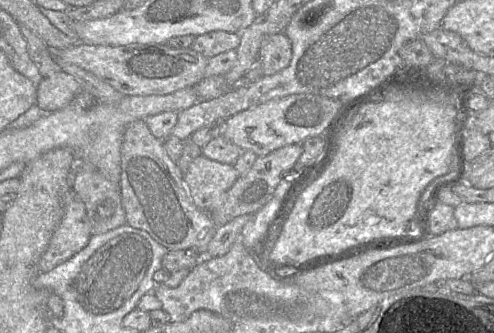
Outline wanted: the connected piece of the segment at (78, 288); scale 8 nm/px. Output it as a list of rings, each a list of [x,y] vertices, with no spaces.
[[[125,232],[110,239],[81,267],[72,283],[74,297],[93,314],[106,314],[120,308],[138,289],[152,257],[151,245],[138,232]]]

